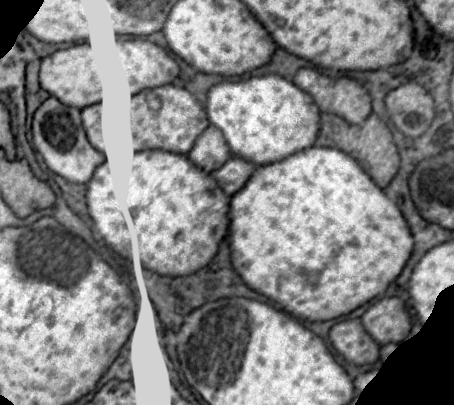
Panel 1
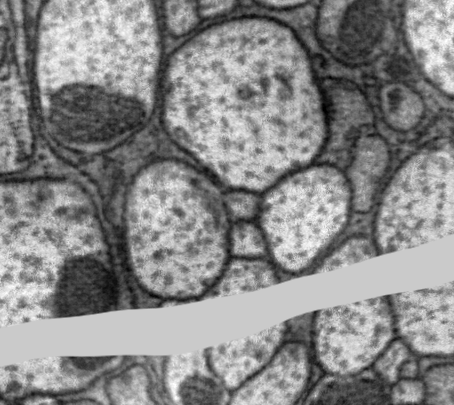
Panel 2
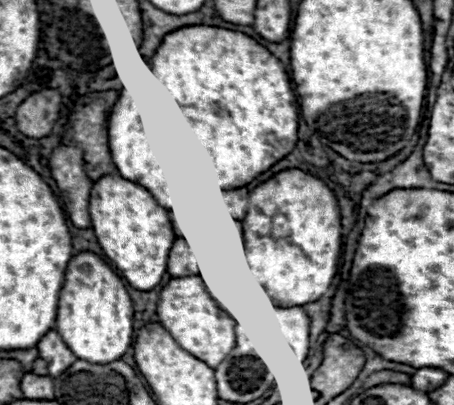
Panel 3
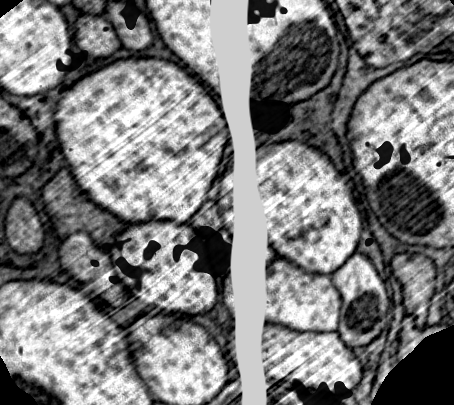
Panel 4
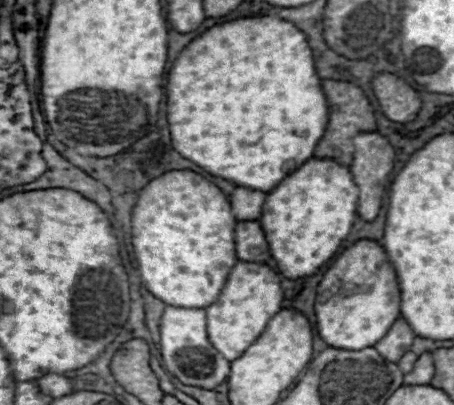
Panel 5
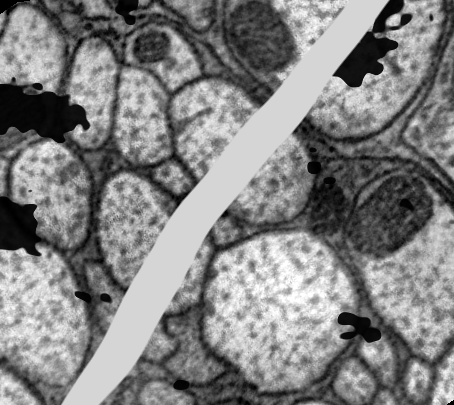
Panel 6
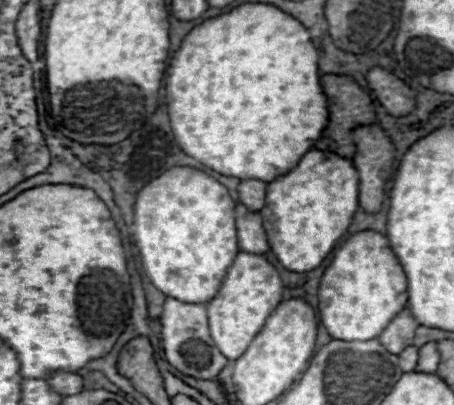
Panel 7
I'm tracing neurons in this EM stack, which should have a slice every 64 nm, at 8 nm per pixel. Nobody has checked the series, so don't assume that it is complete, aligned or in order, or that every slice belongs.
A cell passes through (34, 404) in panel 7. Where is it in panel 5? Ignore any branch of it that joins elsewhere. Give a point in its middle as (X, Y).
(29, 403)

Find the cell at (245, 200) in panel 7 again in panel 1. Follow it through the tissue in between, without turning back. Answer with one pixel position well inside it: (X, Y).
(234, 173)

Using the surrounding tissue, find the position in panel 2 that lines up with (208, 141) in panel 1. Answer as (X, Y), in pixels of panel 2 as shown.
(251, 251)

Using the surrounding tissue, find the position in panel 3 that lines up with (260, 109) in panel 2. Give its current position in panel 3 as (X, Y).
(207, 114)

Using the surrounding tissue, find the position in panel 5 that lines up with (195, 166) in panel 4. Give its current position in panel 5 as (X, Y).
(225, 157)

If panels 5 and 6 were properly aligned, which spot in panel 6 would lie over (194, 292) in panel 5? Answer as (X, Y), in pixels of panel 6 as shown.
(187, 99)

